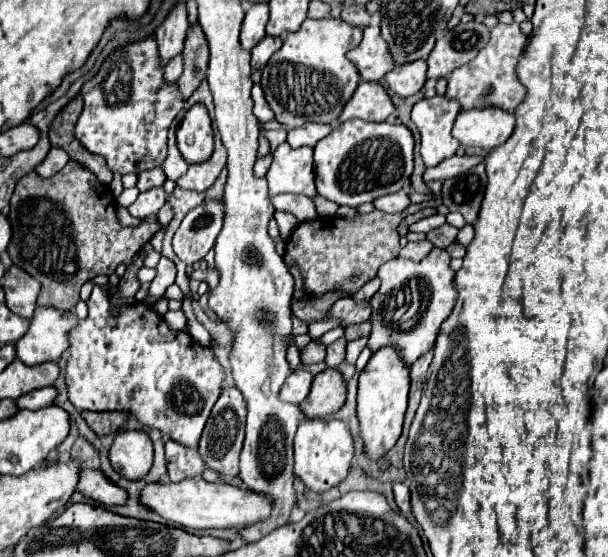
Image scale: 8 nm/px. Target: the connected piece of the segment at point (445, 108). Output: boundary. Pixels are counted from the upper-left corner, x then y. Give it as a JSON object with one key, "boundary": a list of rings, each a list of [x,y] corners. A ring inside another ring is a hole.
{"boundary":[[[434,95],[432,99],[422,99],[414,105],[412,121],[422,137],[420,153],[426,167],[434,167],[456,153],[460,143],[450,131],[458,113],[460,103],[450,101],[444,95]]]}

